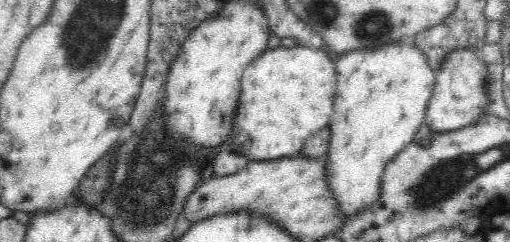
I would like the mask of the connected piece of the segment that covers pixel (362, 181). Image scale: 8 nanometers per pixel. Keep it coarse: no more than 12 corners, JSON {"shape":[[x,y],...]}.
{"shape":[[412,39],[338,55],[326,157],[343,215],[380,195],[435,70]]}

